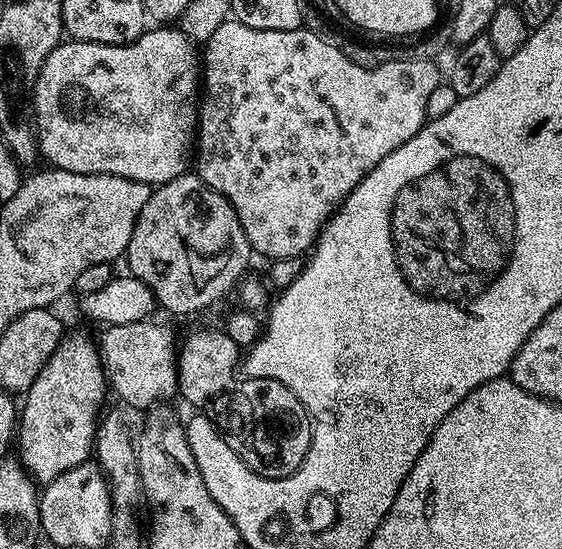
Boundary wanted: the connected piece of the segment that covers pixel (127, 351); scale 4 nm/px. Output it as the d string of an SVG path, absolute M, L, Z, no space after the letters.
M148 320L130 322L126 326L107 325L104 333L98 337L100 363L104 366L107 383L132 408L147 410L154 404L171 401L178 392L176 382L176 357L178 355L178 336L175 336L164 324L152 324Z

